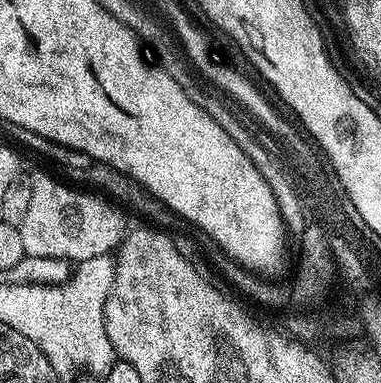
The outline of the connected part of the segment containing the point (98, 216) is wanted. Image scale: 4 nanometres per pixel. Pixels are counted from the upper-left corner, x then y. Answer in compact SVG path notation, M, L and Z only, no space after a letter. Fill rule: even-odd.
M50 175L31 178L29 185L28 213L24 213L24 221L18 224L17 229L31 260L71 259L71 264L77 265L92 257L110 255L122 242L128 224L109 198L77 191Z

